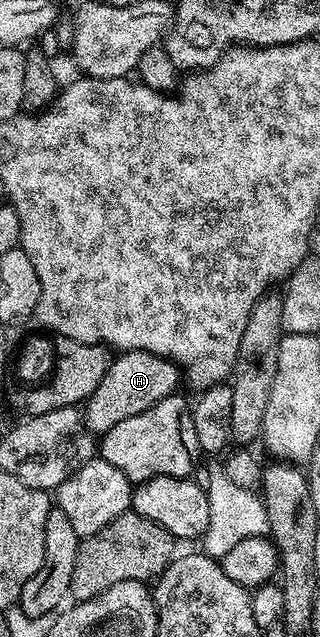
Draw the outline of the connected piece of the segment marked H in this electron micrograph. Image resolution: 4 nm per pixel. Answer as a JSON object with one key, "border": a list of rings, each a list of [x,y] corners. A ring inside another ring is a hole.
{"border":[[[121,351],[113,358],[110,369],[106,369],[98,389],[83,404],[84,424],[93,435],[103,436],[118,421],[126,421],[126,417],[134,417],[134,413],[142,413],[166,396],[177,394],[180,379],[182,383],[181,368],[170,359],[145,351]]]}

